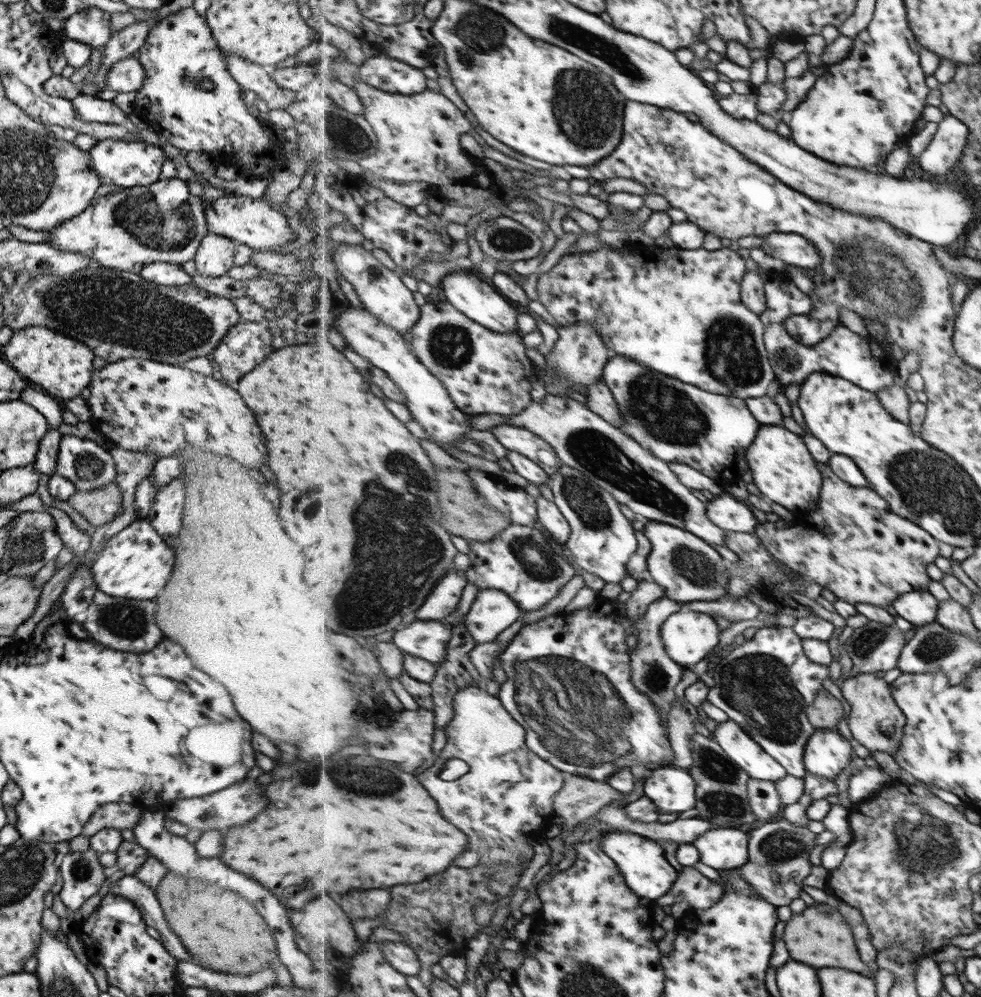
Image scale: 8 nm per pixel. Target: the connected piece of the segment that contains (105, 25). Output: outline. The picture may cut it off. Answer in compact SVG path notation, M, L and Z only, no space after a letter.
M85 8L63 21L62 33L69 40L91 48L103 48L111 38L110 14L97 8Z

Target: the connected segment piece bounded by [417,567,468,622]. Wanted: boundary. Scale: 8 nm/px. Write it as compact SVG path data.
M453 567L443 576L443 580L439 582L439 588L435 588L435 592L431 592L431 598L427 600L427 604L419 610L419 620L435 620L443 622L446 616L455 613L463 590L467 588L468 578L466 573L460 573Z

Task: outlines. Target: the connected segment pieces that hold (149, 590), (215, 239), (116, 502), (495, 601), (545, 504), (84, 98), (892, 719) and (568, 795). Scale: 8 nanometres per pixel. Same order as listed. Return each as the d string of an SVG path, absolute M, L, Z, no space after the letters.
M144 519L135 520L103 543L89 572L96 587L112 597L153 600L166 585L174 567L174 551Z
M213 232L205 233L195 251L193 264L199 275L218 278L227 274L233 266L233 254L236 252L234 241Z
M113 483L91 491L76 491L66 502L93 527L111 522L123 511L121 492Z
M485 588L478 591L462 622L478 644L485 644L495 641L503 630L521 619L521 611L514 597Z
M542 495L536 498L538 506L538 525L543 526L544 530L551 532L551 537L557 544L566 545L571 537L572 526L565 519L561 510L544 498Z
M78 94L71 104L76 115L85 123L125 124L127 115L111 100L94 95Z
M875 674L850 675L842 684L841 693L850 705L850 714L847 723L853 737L871 753L885 752L895 757L899 747L902 746L904 728L908 718L902 708L896 703L892 692L892 685Z
M566 773L564 787L555 795L555 812L564 819L561 833L572 831L575 826L625 795L613 788L608 781Z

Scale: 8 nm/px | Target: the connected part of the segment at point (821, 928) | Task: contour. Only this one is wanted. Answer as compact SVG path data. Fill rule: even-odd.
M814 904L809 906L803 914L791 916L786 926L784 939L793 960L811 964L815 968L825 968L825 966L827 968L847 968L847 970L861 972L861 974L871 978L876 975L876 972L873 972L870 966L861 960L855 938L853 938L853 930L851 930L851 925L847 922L846 916L843 916L839 908L834 908L829 904Z

